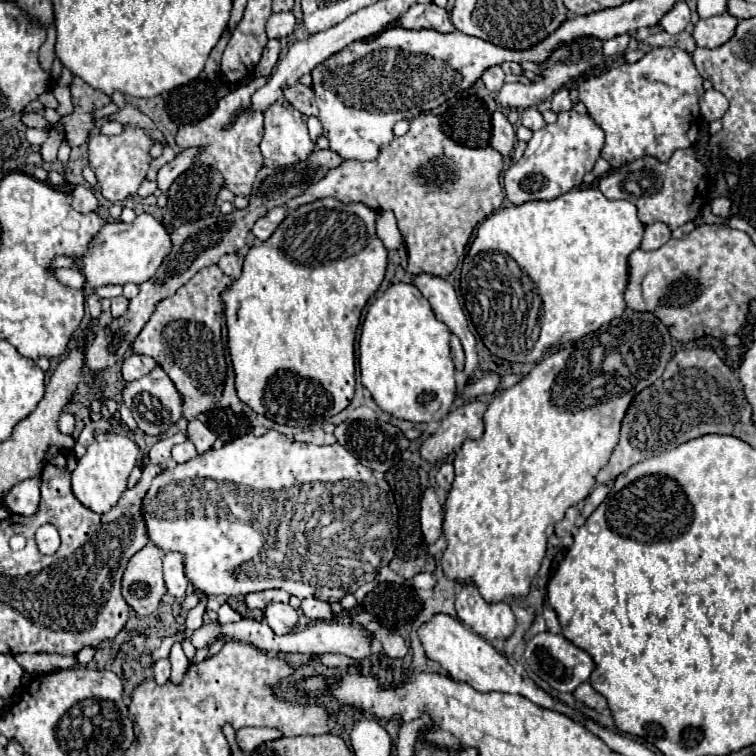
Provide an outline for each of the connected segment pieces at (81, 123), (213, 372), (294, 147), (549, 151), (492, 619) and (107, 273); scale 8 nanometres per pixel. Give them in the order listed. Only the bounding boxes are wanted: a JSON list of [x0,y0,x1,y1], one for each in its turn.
[[58,77,112,147],[132,265,232,419],[260,103,314,165],[504,109,604,205],[456,585,514,641],[76,213,170,289]]

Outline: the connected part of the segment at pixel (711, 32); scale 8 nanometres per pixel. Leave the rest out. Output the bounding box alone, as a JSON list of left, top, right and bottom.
[692,13,738,49]

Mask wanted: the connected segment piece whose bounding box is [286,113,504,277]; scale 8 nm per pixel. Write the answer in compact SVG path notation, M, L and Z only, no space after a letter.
M422 113L410 123L408 133L394 137L394 141L380 153L378 159L366 163L344 161L340 169L332 169L332 173L328 173L324 181L312 185L312 189L308 189L304 197L294 197L286 205L288 209L298 209L300 205L312 203L316 199L334 197L344 205L364 203L374 211L392 211L398 219L398 227L408 251L406 271L412 275L426 271L436 277L446 277L456 269L460 257L466 253L466 245L478 221L500 209L504 201L504 191L500 185L502 169L502 157L492 147L464 147L442 131L442 121L438 115Z

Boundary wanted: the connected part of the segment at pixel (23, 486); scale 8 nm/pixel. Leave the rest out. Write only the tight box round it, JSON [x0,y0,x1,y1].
[4,479,40,515]

